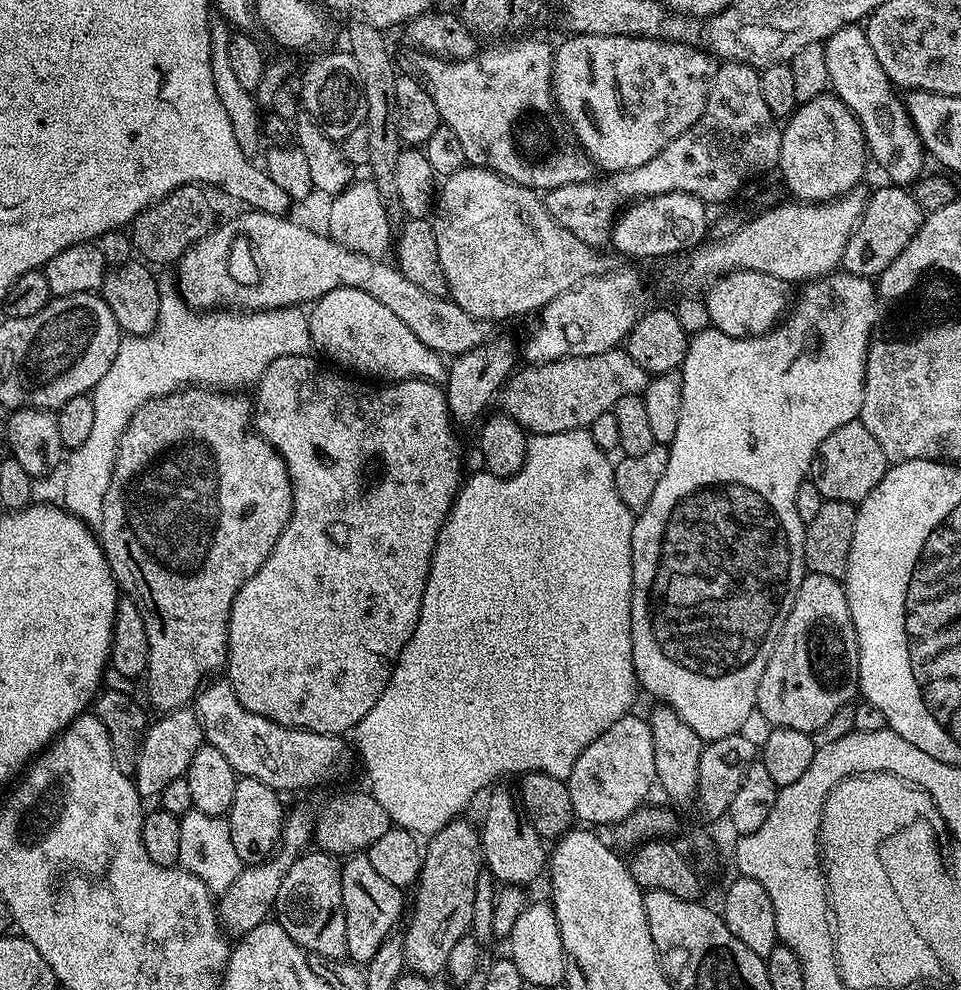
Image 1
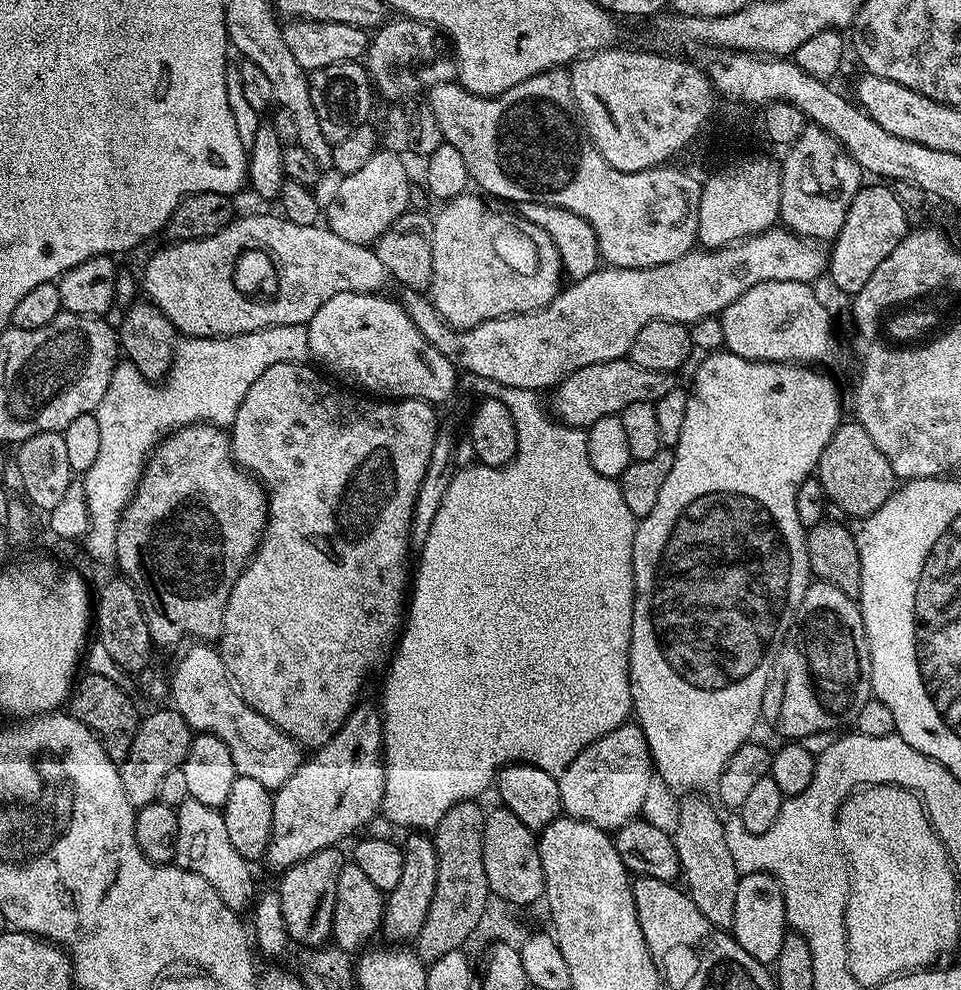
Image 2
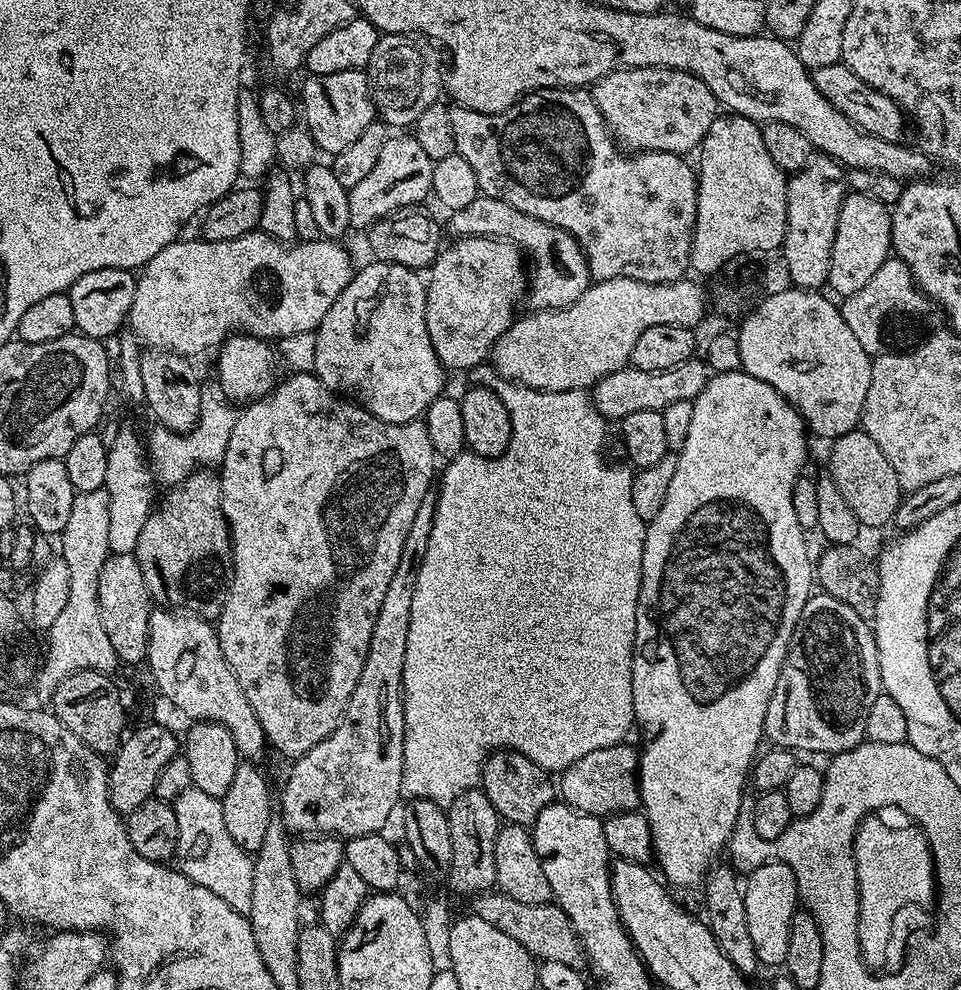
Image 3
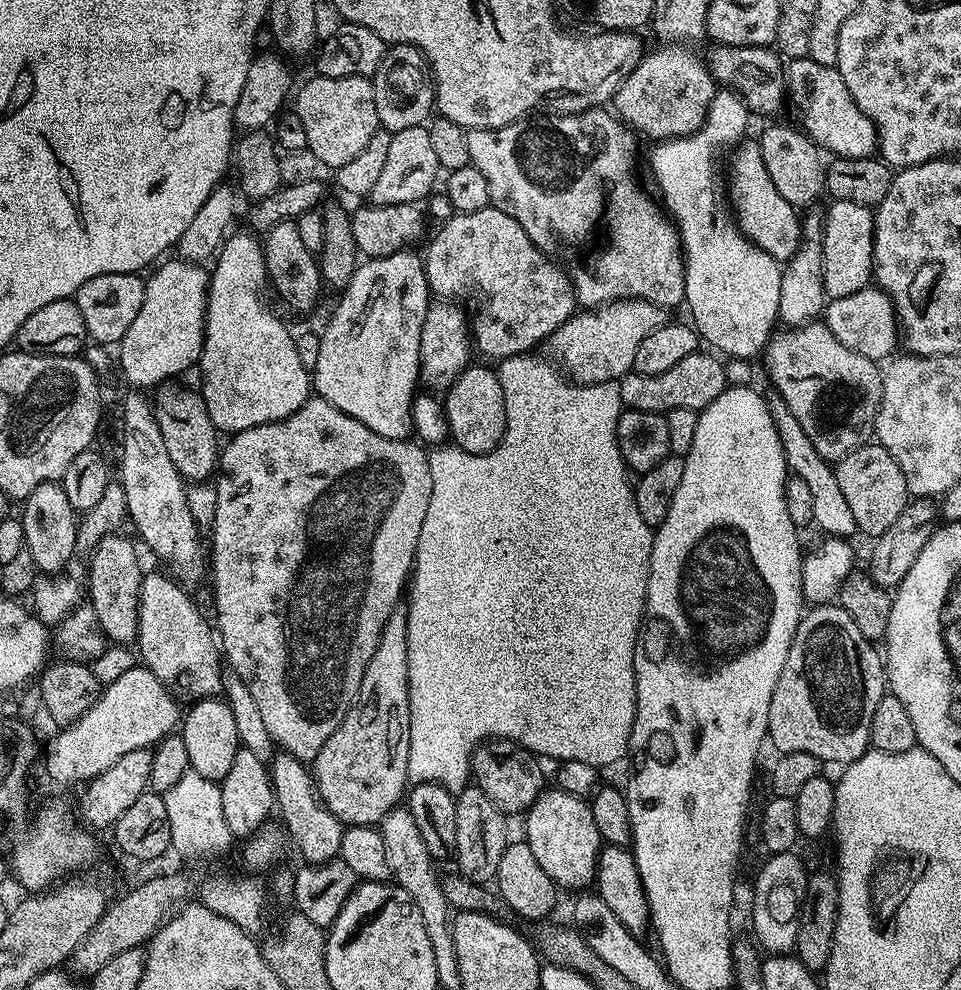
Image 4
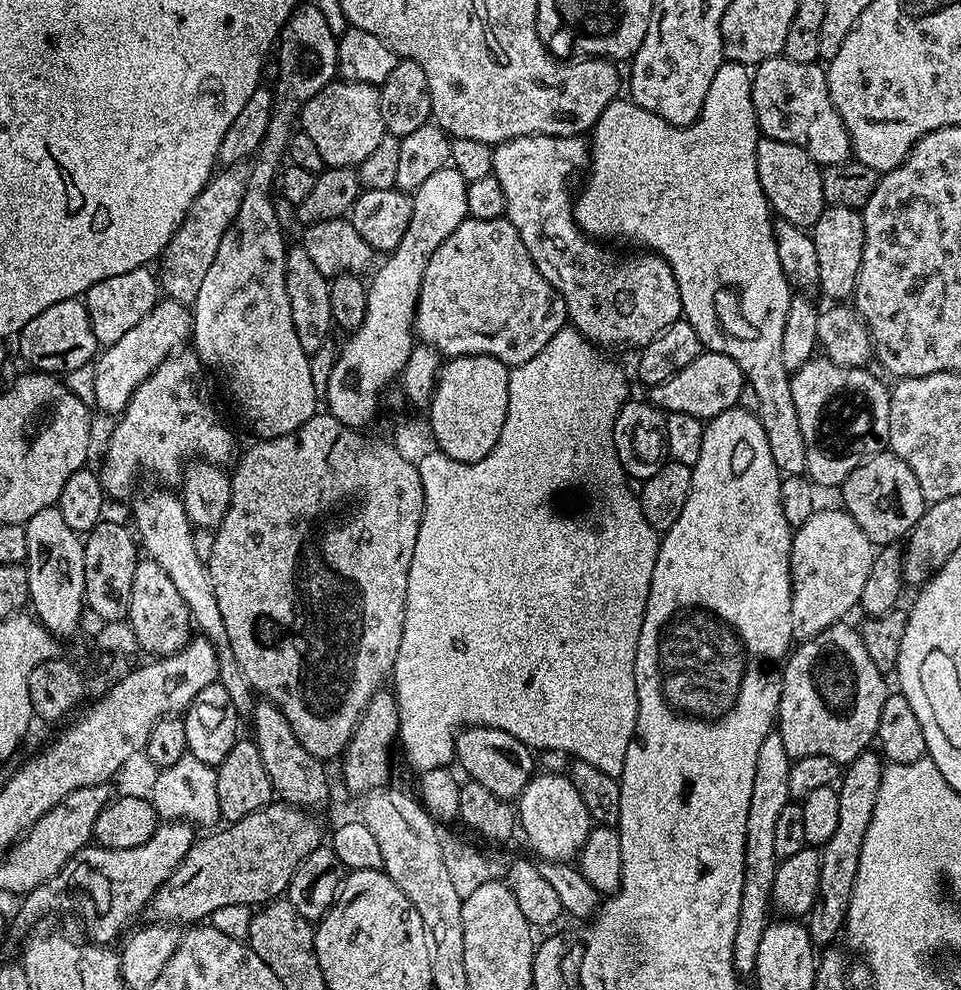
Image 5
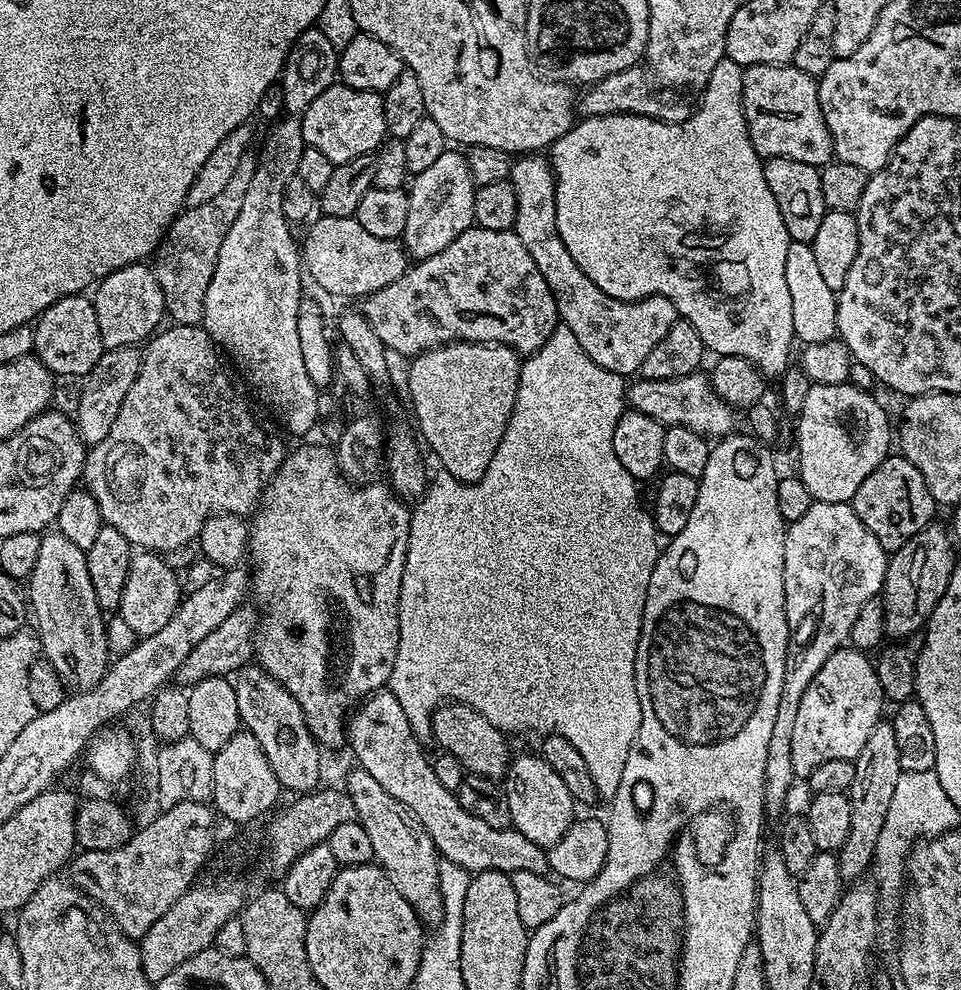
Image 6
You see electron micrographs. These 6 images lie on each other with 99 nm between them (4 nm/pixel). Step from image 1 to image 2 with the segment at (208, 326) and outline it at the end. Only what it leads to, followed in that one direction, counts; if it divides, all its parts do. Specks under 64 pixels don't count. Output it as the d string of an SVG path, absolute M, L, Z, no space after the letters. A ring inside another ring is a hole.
M283 324L237 336L223 338L189 336L181 339L177 343L176 353L172 355L172 366L166 382L161 384L147 380L133 364L117 363L114 374L110 378L110 386L106 386L106 394L102 394L102 402L94 413L98 418L98 458L95 459L94 466L90 466L90 470L82 473L85 502L88 507L88 527L82 536L82 543L84 542L89 556L100 564L111 565L115 561L118 522L122 518L124 508L132 501L140 476L144 473L144 465L147 464L153 448L163 437L183 427L185 418L195 418L197 421L217 426L230 426L238 414L238 406L242 406L242 398L246 398L246 390L254 386L258 374L262 374L264 370L270 370L270 366L278 362L305 363L309 356L310 338L307 327L302 324Z

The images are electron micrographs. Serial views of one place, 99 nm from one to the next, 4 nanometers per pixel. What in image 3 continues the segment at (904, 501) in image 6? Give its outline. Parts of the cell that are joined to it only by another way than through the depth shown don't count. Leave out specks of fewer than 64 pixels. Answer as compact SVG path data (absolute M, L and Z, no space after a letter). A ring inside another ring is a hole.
M853 430L837 436L829 448L832 449L828 452L827 475L832 477L834 486L838 486L838 491L846 497L846 503L850 510L854 510L861 526L868 529L891 525L902 499L902 489L898 474L894 474L894 466L890 466L890 458L882 454L878 442L874 442L868 432Z

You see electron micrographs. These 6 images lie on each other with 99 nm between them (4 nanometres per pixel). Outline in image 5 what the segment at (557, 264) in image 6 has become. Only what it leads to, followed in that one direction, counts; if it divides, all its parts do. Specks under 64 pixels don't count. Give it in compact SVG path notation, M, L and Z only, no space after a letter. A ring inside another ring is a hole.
M519 136L504 140L492 149L492 175L498 178L502 194L506 194L504 216L518 230L542 278L546 278L546 282L550 282L550 286L554 286L566 302L571 327L581 332L584 339L593 345L639 350L662 334L666 326L681 319L682 298L678 282L661 256L644 250L633 260L615 260L606 249L596 245L599 243L595 239L581 232L576 225L573 193L581 183L582 174L587 173L589 168L589 145L578 136Z

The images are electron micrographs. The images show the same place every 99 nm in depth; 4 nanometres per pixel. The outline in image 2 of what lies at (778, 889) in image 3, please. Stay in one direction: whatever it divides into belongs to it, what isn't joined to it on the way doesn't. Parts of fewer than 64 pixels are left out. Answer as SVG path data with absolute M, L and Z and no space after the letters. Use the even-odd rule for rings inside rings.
M755 872L741 875L738 882L738 898L734 898L734 922L730 935L758 962L765 966L775 965L778 950L782 950L784 933L789 931L786 918L786 902L782 886L770 874Z

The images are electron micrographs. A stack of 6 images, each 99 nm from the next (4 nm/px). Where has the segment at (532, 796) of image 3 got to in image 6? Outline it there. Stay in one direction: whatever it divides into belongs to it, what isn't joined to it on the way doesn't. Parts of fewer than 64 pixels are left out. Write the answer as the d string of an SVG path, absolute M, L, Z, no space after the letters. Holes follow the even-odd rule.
M455 702L441 703L439 708L432 711L432 731L431 739L434 738L441 745L443 751L450 753L454 758L458 758L458 762L465 770L465 773L474 776L485 776L487 780L496 780L503 777L507 773L508 765L512 763L513 753L508 753L509 737L501 732L497 725L486 722L486 718L482 718L482 714L475 712L470 706L458 704Z

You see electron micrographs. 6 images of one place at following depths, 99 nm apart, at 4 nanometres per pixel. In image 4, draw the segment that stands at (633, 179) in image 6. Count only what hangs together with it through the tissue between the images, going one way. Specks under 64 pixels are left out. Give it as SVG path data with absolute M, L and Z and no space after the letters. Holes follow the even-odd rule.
M717 91L708 106L705 122L697 132L651 145L653 148L648 156L648 168L652 171L652 180L656 183L657 190L660 191L662 207L676 225L680 247L684 249L684 304L692 311L691 323L705 345L713 344L708 346L713 349L721 348L716 350L733 360L752 362L755 361L755 356L757 359L768 347L768 341L772 339L778 324L782 264L740 231L740 226L726 203L722 168L716 165L716 159L723 148L731 149L745 139L748 116L750 117L750 109L737 92ZM779 394L769 395L767 402L770 414L774 418L774 426L778 430L778 438L782 442L788 471L791 475L802 478L802 482L806 482L806 487L810 489L812 505L814 505L812 524L820 527L824 531L823 535L828 538L852 538L852 535L857 535L854 514L846 503L842 489L838 486L835 467L824 460L822 454L818 454L818 450L814 450L814 442L810 442L806 430L802 430L802 422L798 422L798 418L790 414L790 406L786 406L786 402Z

